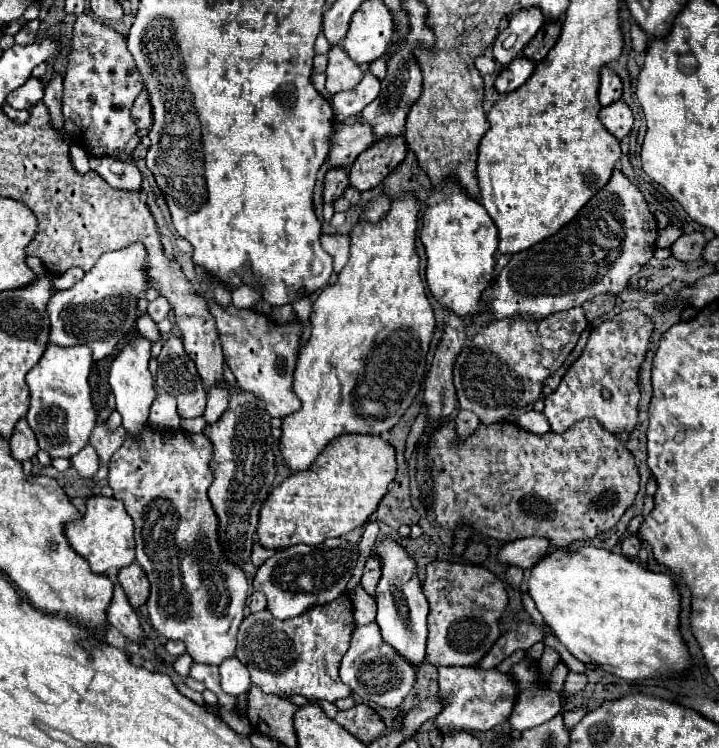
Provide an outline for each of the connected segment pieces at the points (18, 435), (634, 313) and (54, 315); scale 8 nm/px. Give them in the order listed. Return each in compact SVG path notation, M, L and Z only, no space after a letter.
M22 418L16 428L14 428L14 434L10 438L10 448L12 448L12 456L20 462L26 462L26 460L32 460L36 454L38 454L38 442L36 442L36 436L34 432L30 430L26 418Z
M626 310L596 326L582 356L566 370L560 386L544 398L544 416L554 432L564 432L584 418L596 418L608 432L632 432L638 422L638 368L646 356L654 324L638 310Z
M136 242L128 248L122 248L118 252L102 254L96 266L86 272L86 276L72 288L54 292L54 298L48 302L48 314L50 314L50 342L58 346L76 346L76 344L88 344L94 352L94 360L102 360L110 356L116 348L116 344L130 332L130 328L138 322L138 300L144 298L146 288L150 286L150 278L146 274L148 266L148 250L142 242Z

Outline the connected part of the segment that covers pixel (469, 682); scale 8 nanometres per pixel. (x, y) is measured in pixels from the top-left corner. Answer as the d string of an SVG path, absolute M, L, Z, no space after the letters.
M448 666L438 668L438 686L442 710L434 718L436 728L450 730L490 730L508 720L518 698L518 684L512 676L498 668L482 670L478 666Z

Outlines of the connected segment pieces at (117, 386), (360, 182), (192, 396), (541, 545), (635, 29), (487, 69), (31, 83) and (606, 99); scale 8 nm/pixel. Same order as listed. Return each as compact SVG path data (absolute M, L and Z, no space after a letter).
M136 338L134 342L126 344L120 350L120 354L114 358L114 362L110 366L108 380L110 380L110 388L116 396L116 410L122 416L122 426L126 428L126 432L134 434L134 436L138 436L140 430L148 424L148 410L156 398L154 380L148 370L148 362L150 362L150 342L146 338Z
M384 138L368 146L350 168L350 186L358 192L376 188L386 174L390 174L406 156L406 144L398 138Z
M170 336L158 356L158 388L178 400L180 418L198 418L206 410L202 378L178 336Z
M536 536L524 538L524 540L514 540L500 548L498 562L528 570L548 552L548 546L550 546L550 542L546 538L536 538Z
M637 24L631 26L630 35L636 51L643 53L648 49L649 36Z
M478 56L476 58L476 68L478 68L480 76L490 76L494 72L494 68L496 68L496 62L492 58L488 58L488 56Z
M30 78L20 90L14 90L10 96L8 96L8 104L14 108L14 110L30 110L34 108L38 102L42 102L44 98L44 84L42 80L38 78Z
M602 68L602 74L600 74L600 90L598 90L598 100L600 100L600 106L608 106L616 100L620 100L622 96L622 82L620 78L608 70L608 68Z

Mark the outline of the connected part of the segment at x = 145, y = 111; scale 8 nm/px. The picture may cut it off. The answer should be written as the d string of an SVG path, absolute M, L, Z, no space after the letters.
M144 90L138 94L138 98L132 104L132 118L134 118L136 126L142 130L148 130L152 126L152 106L150 106L148 94L144 94Z

